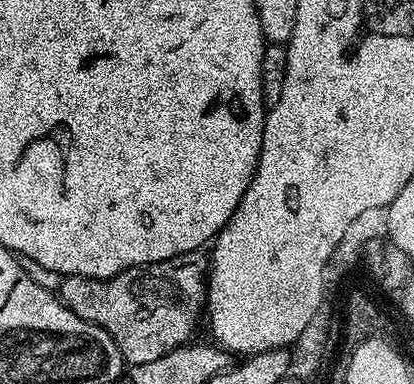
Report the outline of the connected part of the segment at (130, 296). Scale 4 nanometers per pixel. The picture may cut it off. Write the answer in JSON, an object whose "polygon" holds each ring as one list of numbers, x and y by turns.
{"polygon":[[198,253,164,262,134,266,112,278,86,278,69,274,58,288,63,303,81,320,97,324,117,344,128,367,161,360,169,351,192,341,191,333,205,310,205,262]]}

